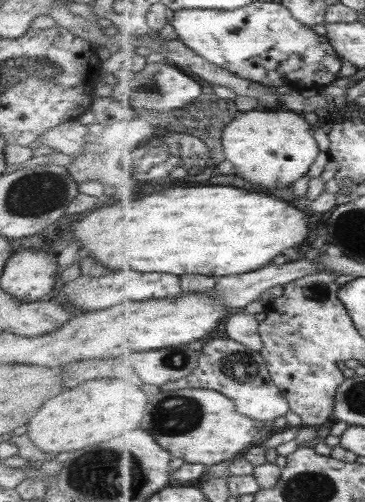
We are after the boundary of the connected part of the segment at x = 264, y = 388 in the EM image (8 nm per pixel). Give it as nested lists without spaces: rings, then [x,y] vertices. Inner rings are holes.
[[[231,338],[207,339],[199,351],[199,367],[181,381],[163,385],[163,391],[178,391],[189,389],[215,390],[235,402],[236,410],[257,421],[275,421],[280,423],[283,415],[290,411],[285,395],[275,385],[268,371],[268,364],[259,353]]]

